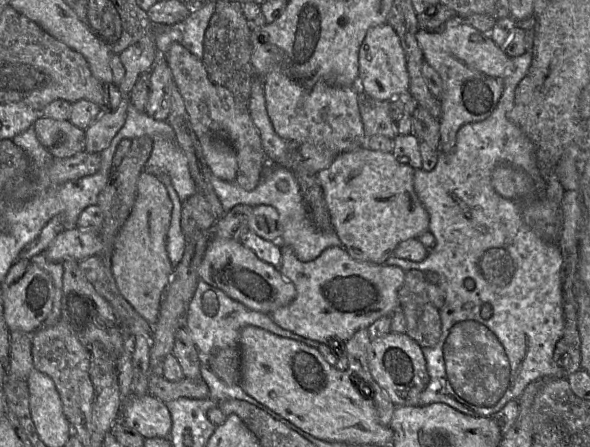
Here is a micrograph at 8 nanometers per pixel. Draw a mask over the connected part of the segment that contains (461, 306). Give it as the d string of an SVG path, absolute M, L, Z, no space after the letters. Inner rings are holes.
M525 52L520 56L512 58L512 60L514 63L514 71L505 79L502 95L493 113L483 121L463 125L457 132L455 146L448 153L439 153L438 162L434 169L431 171L424 171L422 168L419 168L415 169L414 171L414 190L429 214L428 231L430 231L435 237L435 246L429 250L427 257L423 261L413 262L391 256L384 263L385 265L400 267L405 272L418 270L424 273L434 272L440 276L440 283L438 286L445 293L445 305L442 309L440 309L441 336L435 346L422 349L429 374L429 383L420 395L419 404L420 406L426 406L433 403L443 403L463 414L474 417L492 417L496 412L503 408L507 402L510 400L517 400L529 383L542 377L551 377L550 375L552 375L554 349L564 330L562 253L556 244L542 239L525 223L522 217L521 206L518 202L500 196L498 193L496 193L491 184L491 177L495 167L501 163L509 163L517 168L525 170L536 180L537 183L539 183L541 187L546 186L546 182L537 168L536 147L534 143L516 124L511 122L507 117L508 113L513 108L515 89L519 82L527 74L527 71L531 65L532 55L530 52ZM490 248L502 249L504 251L502 261L504 264L507 264L508 271L514 271L510 272L510 276L513 276L511 283L505 287L498 287L488 283L479 270L478 262L483 256L484 252Z

